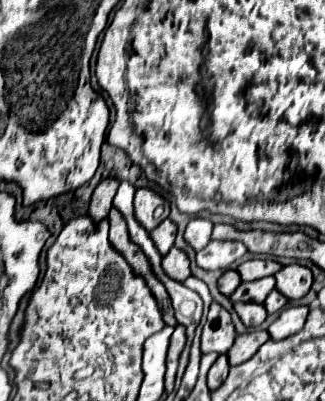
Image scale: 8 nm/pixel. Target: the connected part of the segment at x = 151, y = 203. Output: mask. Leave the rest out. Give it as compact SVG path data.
M139 188L137 194L135 194L135 218L147 228L147 230L153 230L167 214L163 214L161 218L155 216L155 208L165 204L167 200L157 194L155 190L151 188Z

